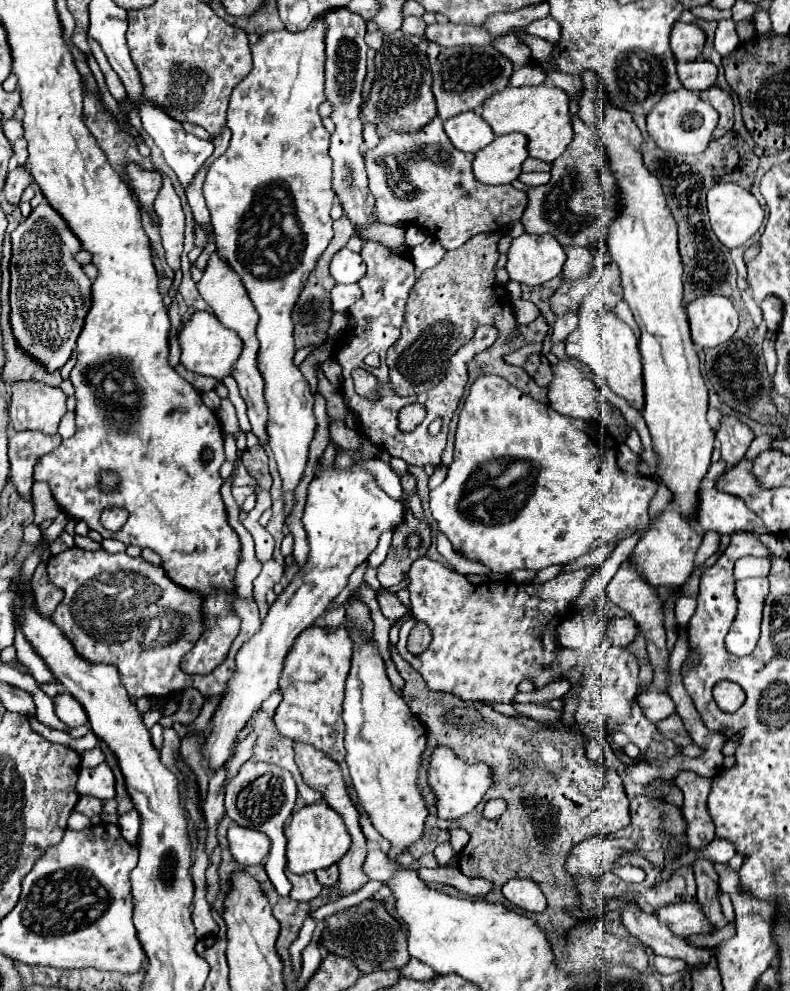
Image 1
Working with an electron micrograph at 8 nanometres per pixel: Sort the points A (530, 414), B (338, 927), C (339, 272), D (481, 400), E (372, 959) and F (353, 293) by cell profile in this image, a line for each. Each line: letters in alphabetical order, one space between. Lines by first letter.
A D
B E
C
F

